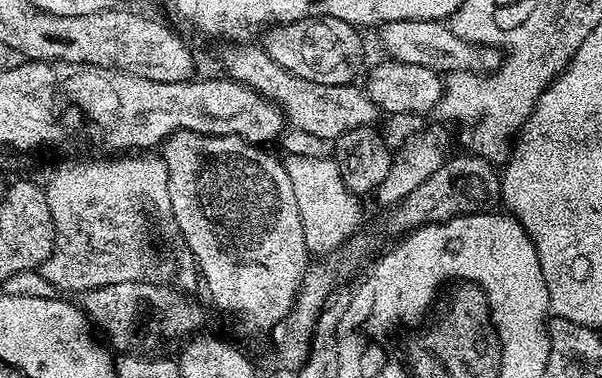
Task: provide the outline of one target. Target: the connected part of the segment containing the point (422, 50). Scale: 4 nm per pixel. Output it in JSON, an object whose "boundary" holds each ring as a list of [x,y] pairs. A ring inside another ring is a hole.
{"boundary":[[[390,21],[377,27],[376,34],[389,59],[404,64],[430,68],[439,74],[458,71],[491,72],[500,66],[501,53],[491,47],[480,47],[453,34],[443,21]]]}

